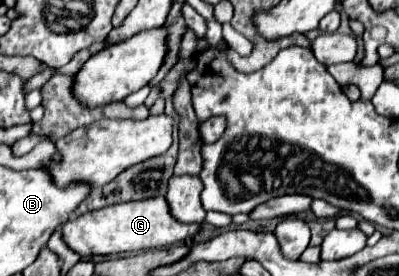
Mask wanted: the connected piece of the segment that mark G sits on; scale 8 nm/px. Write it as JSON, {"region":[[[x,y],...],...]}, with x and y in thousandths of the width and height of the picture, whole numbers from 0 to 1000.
{"region":[[[393,707],[378,721],[278,743],[278,750],[223,764],[203,786],[173,793],[158,815],[158,873],[203,931],[228,931],[228,924],[283,924],[283,917],[404,902],[404,895],[449,880],[469,859],[484,859],[499,837],[504,837],[499,808],[449,808],[429,779],[414,736],[414,714]]]}

